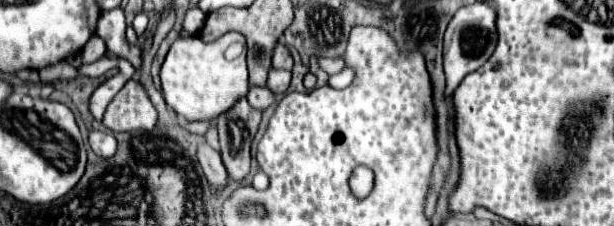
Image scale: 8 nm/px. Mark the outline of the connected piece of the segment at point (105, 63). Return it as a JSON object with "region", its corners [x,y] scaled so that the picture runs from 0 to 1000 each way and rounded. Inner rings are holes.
{"region":[[[168,252],[168,261],[148,279],[145,305],[132,305],[132,332],[135,332],[135,341],[164,341],[164,332],[171,332],[178,305],[191,296],[191,279],[194,279],[194,270],[184,270],[184,261],[171,261],[171,252]]]}

